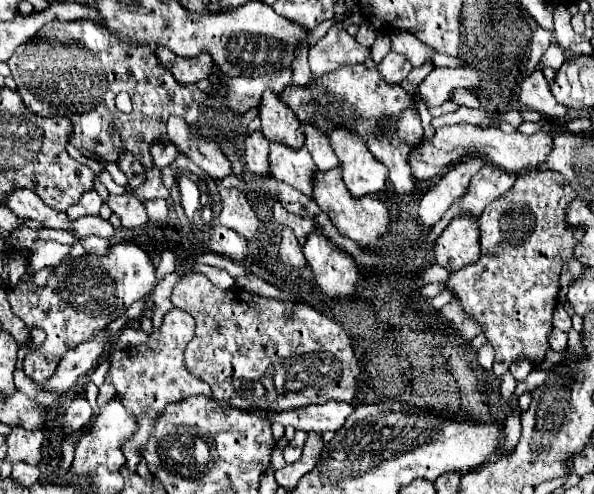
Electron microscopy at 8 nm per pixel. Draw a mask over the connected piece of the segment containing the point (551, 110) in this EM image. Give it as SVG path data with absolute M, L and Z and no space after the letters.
M533 72L527 76L519 86L519 104L525 110L541 112L547 118L561 118L569 110L561 106L549 90L549 82L545 80L543 72Z

